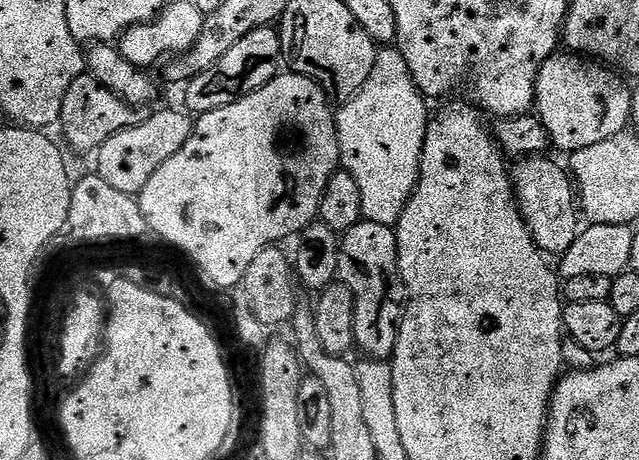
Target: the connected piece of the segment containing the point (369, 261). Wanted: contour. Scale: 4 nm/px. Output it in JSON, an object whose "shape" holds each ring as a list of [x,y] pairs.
{"shape":[[[361,219],[339,238],[340,268],[338,277],[354,295],[355,348],[372,359],[391,358],[398,343],[400,324],[404,322],[404,311],[408,304],[408,290],[400,278],[398,267],[398,243],[396,231],[391,225]]]}

